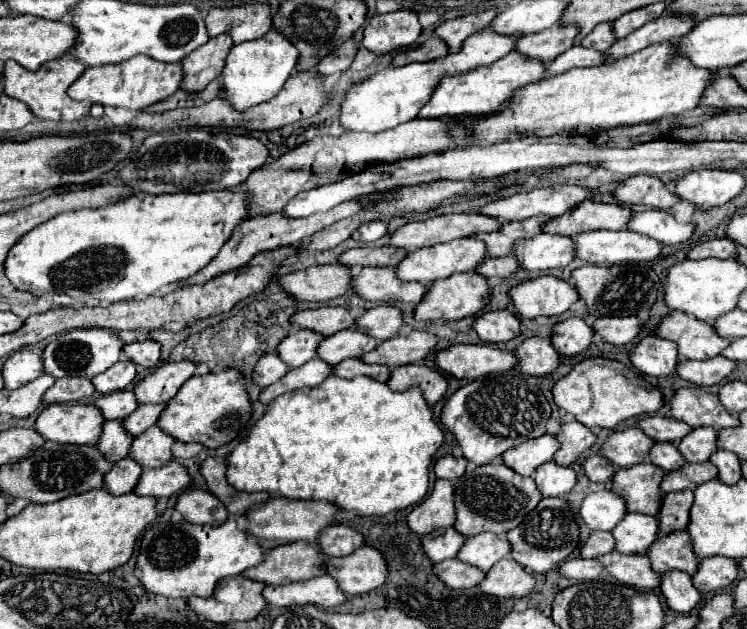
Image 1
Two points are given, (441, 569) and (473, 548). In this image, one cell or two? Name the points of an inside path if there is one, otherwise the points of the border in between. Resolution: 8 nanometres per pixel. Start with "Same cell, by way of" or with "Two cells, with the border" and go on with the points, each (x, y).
Two cells, with the border (457, 557), (459, 560), (462, 560), (467, 564), (472, 564), (473, 566), (479, 567), (481, 570), (483, 570), (483, 572), (486, 573)

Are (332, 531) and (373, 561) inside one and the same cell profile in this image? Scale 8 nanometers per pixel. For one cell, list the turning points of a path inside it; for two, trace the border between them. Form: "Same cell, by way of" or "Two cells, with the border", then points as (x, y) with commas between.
Two cells, with the border (328, 558), (348, 556), (349, 554), (353, 554), (353, 552), (357, 551), (359, 548), (366, 546), (367, 544)

